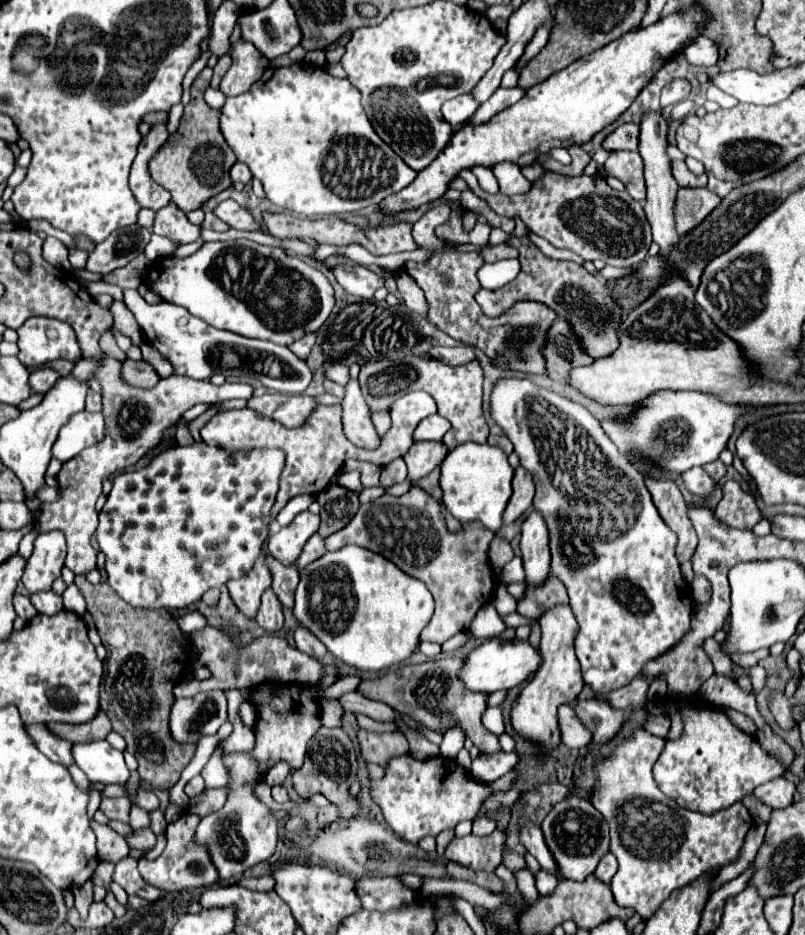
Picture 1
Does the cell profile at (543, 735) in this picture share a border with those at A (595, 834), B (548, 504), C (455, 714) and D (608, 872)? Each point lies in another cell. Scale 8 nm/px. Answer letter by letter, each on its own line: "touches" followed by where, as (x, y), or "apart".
A: apart
B: touches (574, 643)
C: apart
D: apart

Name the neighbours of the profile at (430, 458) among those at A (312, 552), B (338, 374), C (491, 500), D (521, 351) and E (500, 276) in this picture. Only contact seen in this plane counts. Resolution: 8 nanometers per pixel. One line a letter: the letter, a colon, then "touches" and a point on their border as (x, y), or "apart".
A: apart
B: apart
C: touches (443, 459)
D: apart
E: apart

